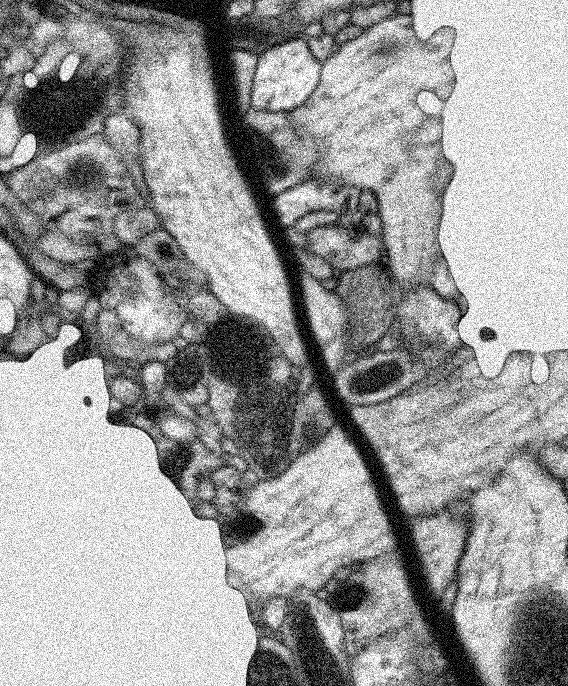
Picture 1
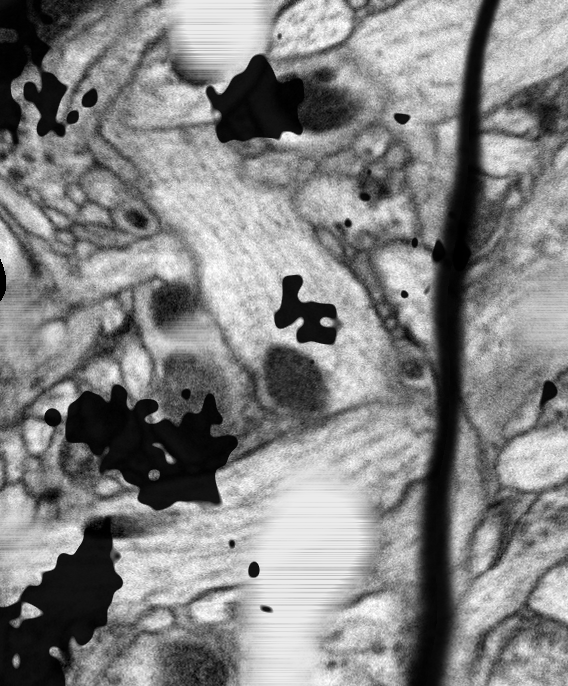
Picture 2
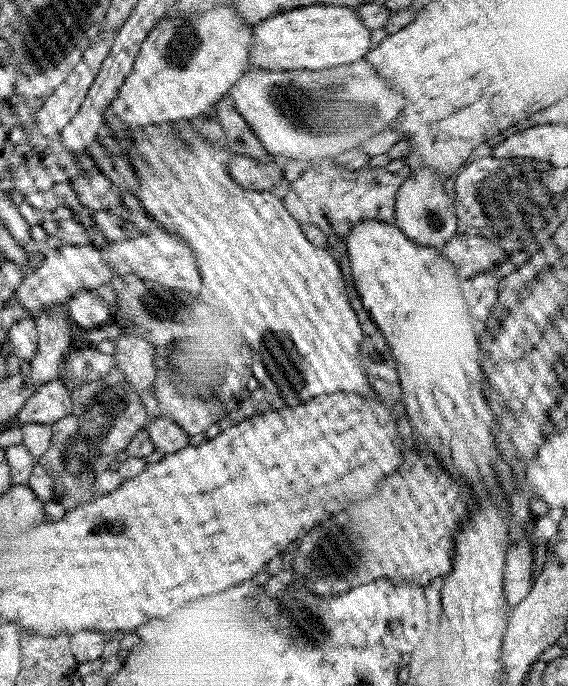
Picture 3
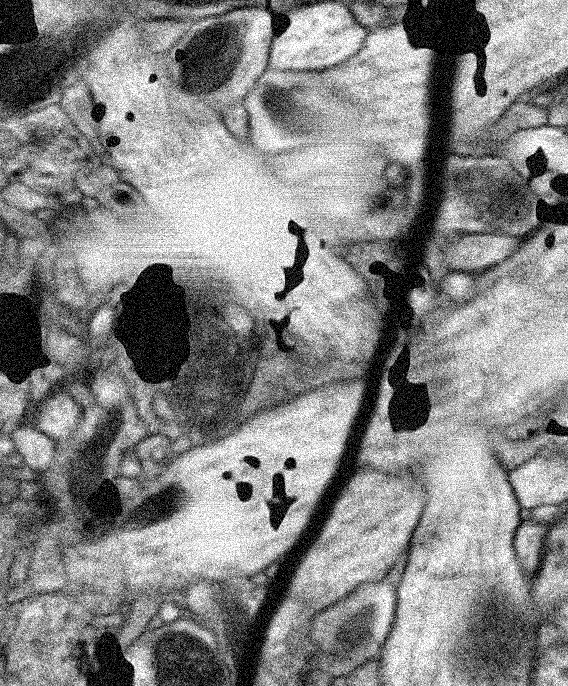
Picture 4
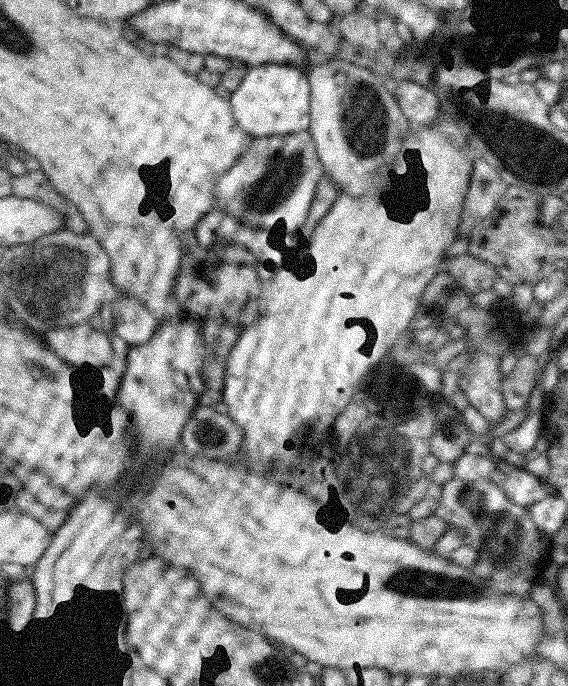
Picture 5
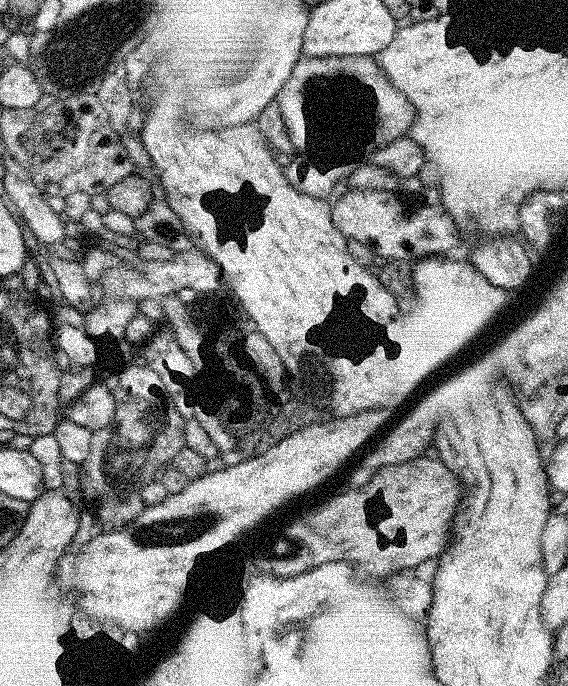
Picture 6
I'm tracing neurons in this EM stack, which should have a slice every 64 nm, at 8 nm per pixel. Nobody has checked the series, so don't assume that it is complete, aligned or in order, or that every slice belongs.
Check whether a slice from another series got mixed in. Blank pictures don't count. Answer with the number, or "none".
none

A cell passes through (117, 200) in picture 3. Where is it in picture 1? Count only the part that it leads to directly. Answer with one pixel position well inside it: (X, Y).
(127, 227)

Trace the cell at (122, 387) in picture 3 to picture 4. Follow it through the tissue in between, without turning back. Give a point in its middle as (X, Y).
(76, 505)

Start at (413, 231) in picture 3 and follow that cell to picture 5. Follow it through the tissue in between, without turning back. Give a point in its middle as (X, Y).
(133, 322)

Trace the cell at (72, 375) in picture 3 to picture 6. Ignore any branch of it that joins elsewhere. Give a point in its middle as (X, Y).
(142, 384)

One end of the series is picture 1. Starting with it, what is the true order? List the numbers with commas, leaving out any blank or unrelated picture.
1, 4, 5, 6, 2, 3

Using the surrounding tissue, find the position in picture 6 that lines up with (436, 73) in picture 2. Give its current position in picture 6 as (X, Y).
(474, 92)

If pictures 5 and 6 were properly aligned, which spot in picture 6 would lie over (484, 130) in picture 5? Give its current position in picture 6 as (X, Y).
(118, 34)

